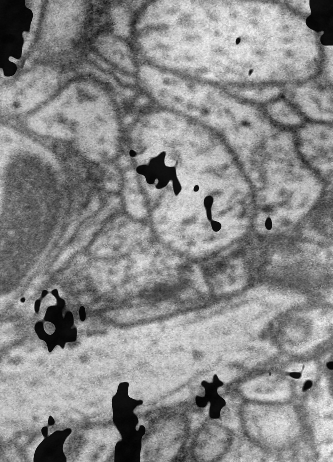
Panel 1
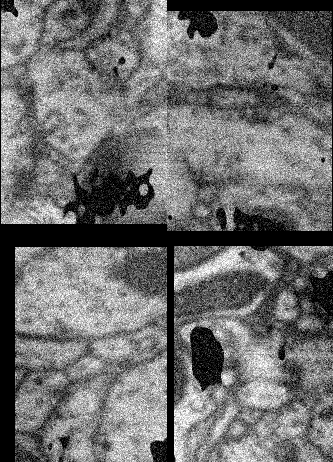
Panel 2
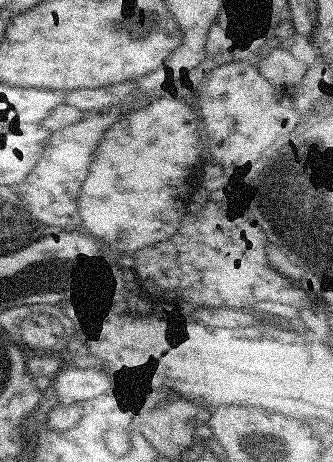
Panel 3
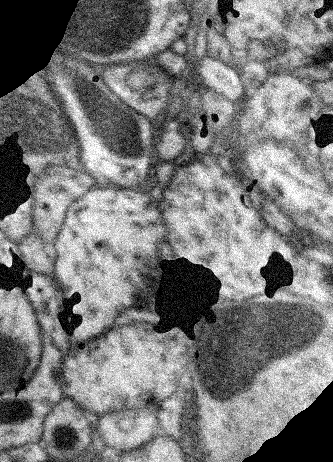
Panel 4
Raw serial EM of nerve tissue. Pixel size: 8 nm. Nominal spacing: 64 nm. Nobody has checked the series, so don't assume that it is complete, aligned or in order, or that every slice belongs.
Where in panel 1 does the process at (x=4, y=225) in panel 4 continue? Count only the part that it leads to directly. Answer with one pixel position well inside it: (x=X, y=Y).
(x=324, y=147)

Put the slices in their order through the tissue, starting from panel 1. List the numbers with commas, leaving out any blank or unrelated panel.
1, 3, 2, 4

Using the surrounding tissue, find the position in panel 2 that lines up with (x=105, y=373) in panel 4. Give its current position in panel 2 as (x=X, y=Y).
(x=56, y=81)

